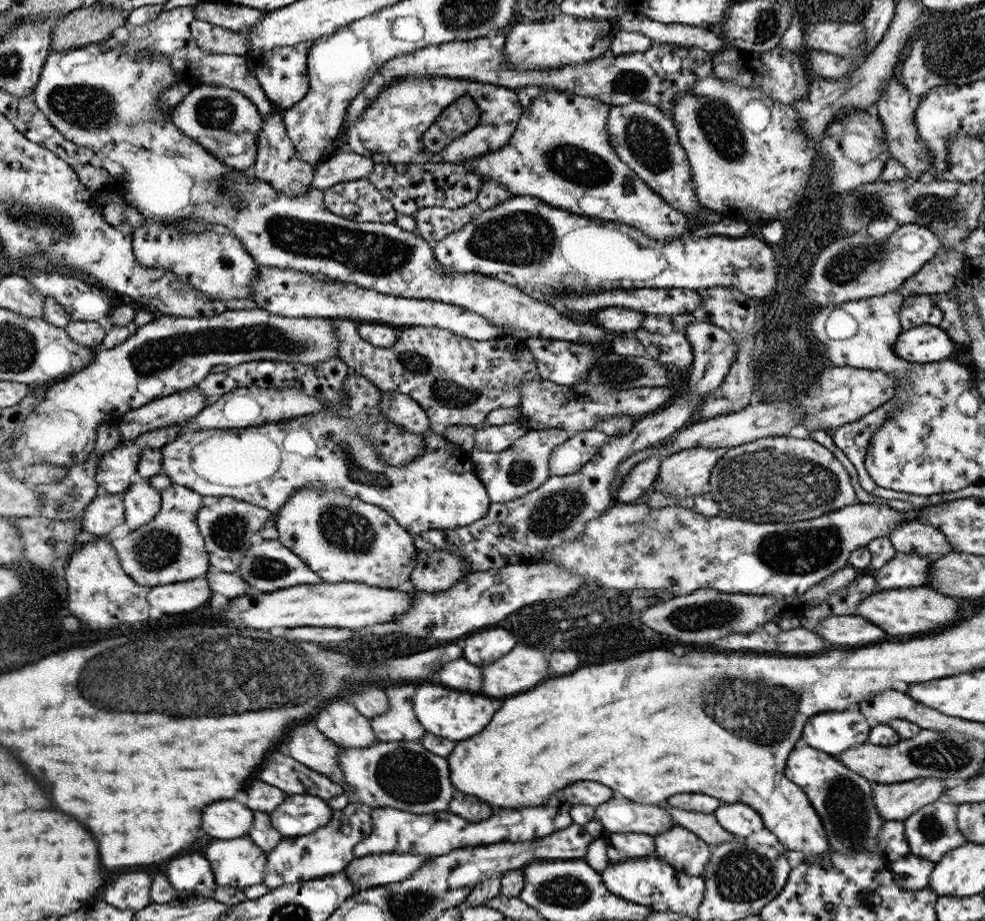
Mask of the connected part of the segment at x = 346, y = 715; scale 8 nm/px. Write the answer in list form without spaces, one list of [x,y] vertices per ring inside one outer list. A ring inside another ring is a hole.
[[[344,698],[326,702],[312,723],[341,749],[367,748],[378,742],[369,719]]]

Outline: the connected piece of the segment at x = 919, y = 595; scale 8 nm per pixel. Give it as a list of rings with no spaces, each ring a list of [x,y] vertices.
[[[922,586],[872,592],[858,603],[856,616],[862,616],[892,636],[902,636],[902,634],[934,632],[936,624],[938,628],[948,626],[950,622],[958,620],[960,612],[954,597],[938,592],[932,587]]]

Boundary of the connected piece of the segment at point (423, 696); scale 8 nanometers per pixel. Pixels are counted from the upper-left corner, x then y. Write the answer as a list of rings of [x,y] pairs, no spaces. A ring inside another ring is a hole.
[[[431,682],[419,684],[412,705],[417,719],[425,729],[425,733],[447,738],[451,742],[466,740],[486,728],[486,724],[492,720],[494,712],[502,706],[502,700],[492,700],[476,694],[466,694],[459,690],[448,690],[440,686],[430,686]]]

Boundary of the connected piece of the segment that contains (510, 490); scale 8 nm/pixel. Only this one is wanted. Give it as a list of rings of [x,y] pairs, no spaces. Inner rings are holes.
[[[548,428],[532,430],[518,438],[509,447],[501,449],[483,449],[473,447],[470,450],[471,460],[474,463],[476,475],[484,483],[492,503],[510,502],[516,498],[536,490],[550,478],[550,455],[552,451],[571,434],[564,429]]]

